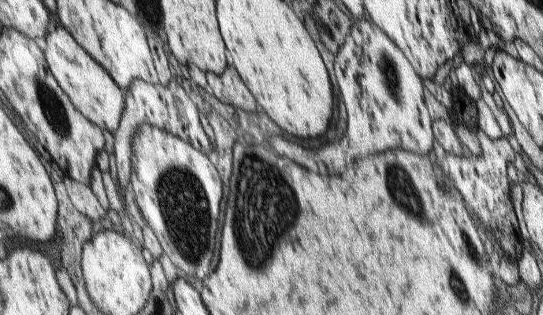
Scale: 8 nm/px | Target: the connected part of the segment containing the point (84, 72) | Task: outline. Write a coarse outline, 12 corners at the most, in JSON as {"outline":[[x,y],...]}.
{"outline":[[66,27],[42,42],[83,117],[114,134],[123,91]]}

